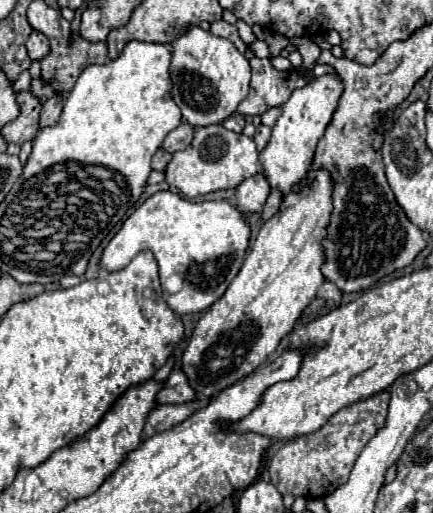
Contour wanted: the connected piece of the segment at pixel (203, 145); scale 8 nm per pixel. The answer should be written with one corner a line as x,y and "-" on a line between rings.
209,125
195,131
195,139
187,149
173,153
165,169
165,181
175,185
185,197
199,197
217,189
233,189
257,171
263,171
263,167
257,167
257,149
251,137
233,133
223,125

